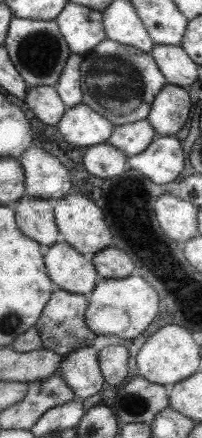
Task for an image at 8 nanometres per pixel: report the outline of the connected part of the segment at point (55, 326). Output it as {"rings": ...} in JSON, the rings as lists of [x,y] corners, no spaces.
{"rings":[[[59,288],[53,289],[49,300],[41,311],[37,324],[35,324],[37,334],[41,338],[42,347],[45,350],[55,352],[55,354],[63,357],[65,354],[77,350],[77,348],[92,346],[93,339],[96,336],[87,328],[84,320],[87,304],[87,295],[70,293]]]}

